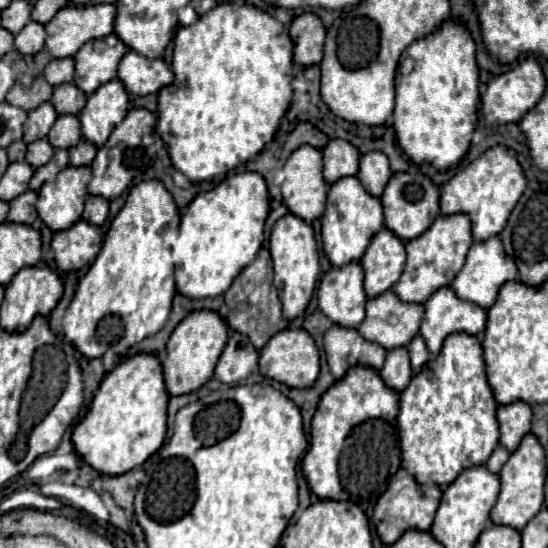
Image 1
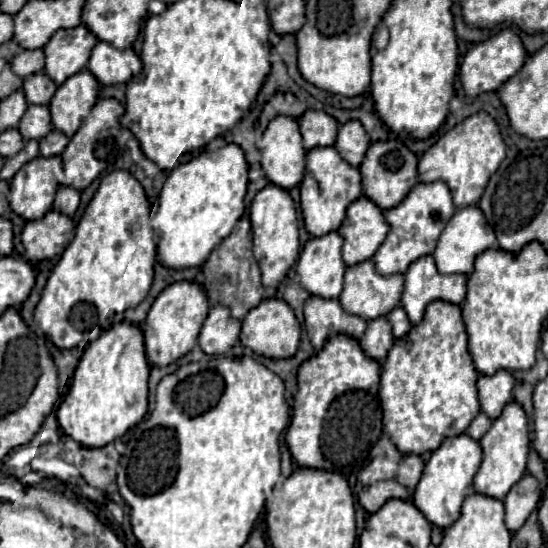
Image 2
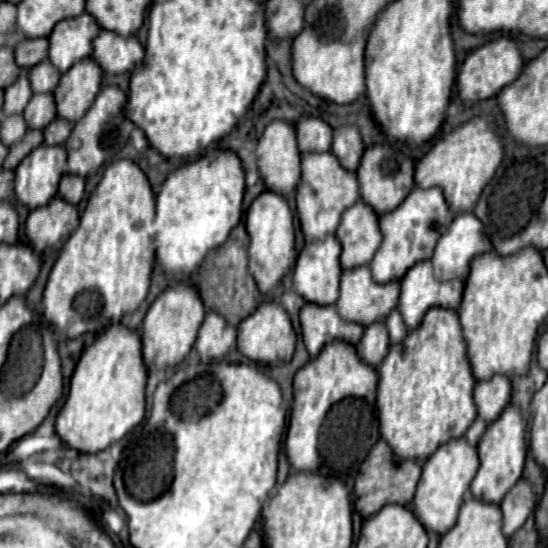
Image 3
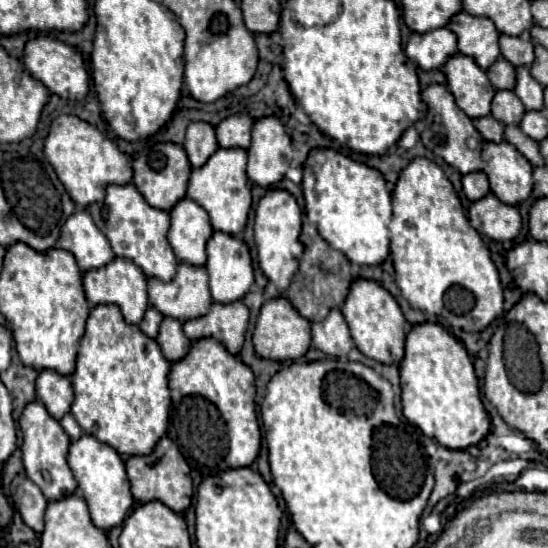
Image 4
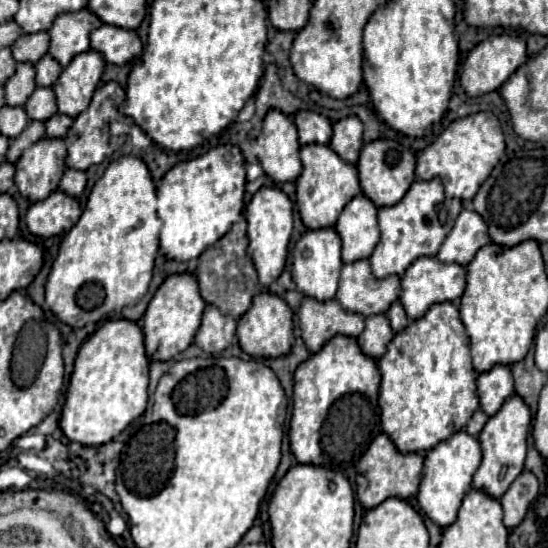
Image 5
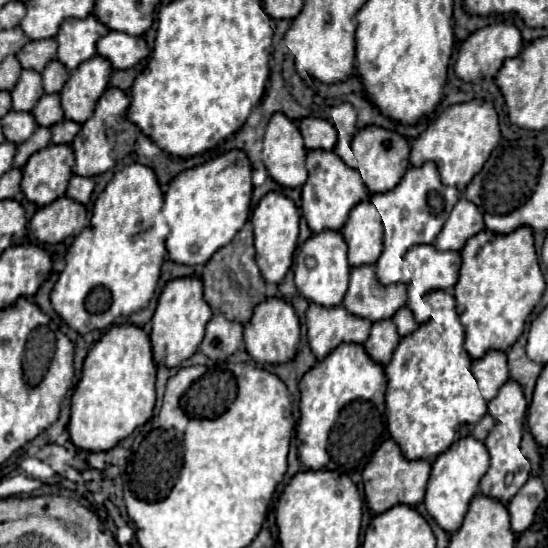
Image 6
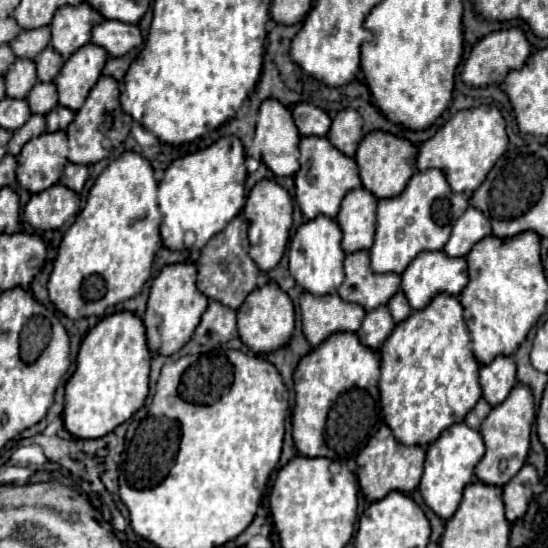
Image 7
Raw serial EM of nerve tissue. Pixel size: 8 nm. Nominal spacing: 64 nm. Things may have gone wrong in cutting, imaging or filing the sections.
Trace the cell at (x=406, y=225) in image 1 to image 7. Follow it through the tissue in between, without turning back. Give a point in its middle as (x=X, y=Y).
(x=386, y=163)

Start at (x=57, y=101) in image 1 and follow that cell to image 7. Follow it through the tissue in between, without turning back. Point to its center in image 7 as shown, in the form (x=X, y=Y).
(x=49, y=64)

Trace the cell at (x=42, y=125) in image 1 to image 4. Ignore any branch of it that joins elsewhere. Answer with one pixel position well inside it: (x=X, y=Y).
(x=529, y=91)

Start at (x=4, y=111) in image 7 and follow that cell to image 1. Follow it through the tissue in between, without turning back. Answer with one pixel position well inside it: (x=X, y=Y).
(x=39, y=154)

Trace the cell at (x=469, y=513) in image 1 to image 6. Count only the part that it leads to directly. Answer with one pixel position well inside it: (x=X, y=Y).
(x=455, y=478)

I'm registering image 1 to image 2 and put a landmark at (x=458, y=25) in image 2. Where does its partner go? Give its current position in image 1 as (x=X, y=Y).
(x=481, y=53)

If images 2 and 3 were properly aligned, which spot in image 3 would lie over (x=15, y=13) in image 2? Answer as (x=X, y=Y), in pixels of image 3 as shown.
(x=19, y=4)

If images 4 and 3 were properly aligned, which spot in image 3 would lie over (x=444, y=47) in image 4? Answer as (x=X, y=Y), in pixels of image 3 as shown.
(x=103, y=47)

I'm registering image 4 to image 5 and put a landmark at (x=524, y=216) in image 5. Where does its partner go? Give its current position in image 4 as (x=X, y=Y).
(x=23, y=216)

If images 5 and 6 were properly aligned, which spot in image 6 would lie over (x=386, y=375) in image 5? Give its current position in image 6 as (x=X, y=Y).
(x=392, y=384)

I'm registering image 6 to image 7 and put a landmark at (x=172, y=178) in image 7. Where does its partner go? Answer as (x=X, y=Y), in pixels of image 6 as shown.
(x=178, y=187)

